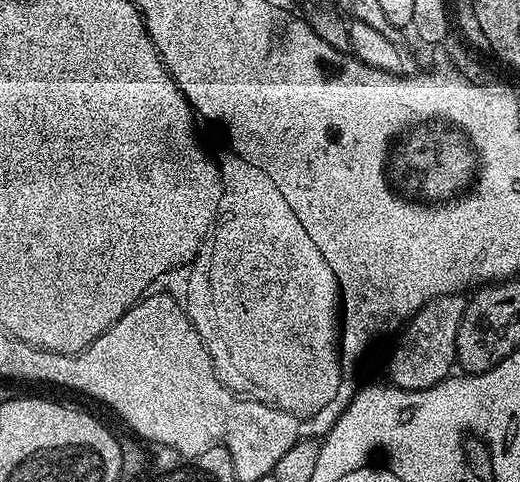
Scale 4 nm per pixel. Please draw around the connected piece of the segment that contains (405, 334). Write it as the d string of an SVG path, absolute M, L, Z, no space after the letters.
M460 295L435 297L413 313L412 318L399 330L400 338L388 357L388 377L400 389L418 391L434 387L453 372L456 365L456 340L458 323L462 323L465 298Z

